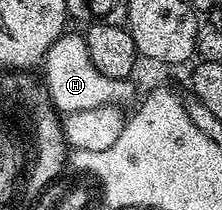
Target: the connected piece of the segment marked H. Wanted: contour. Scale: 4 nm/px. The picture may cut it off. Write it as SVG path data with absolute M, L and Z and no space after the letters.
M67 31L58 37L56 43L52 43L52 47L46 52L45 65L44 84L50 102L59 114L118 107L123 104L121 101L135 100L134 89L129 80L108 79L108 75L100 75L100 71L92 67L92 59L88 59L86 39L81 32Z

